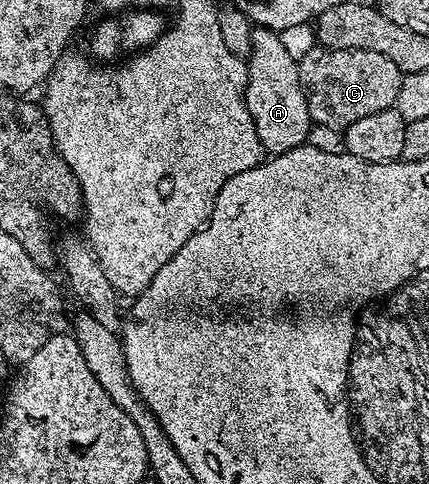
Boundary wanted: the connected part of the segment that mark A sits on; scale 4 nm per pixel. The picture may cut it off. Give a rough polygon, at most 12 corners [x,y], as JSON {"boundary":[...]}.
{"boundary":[[275,30],[249,31],[246,103],[263,149],[307,141],[312,107]]}

